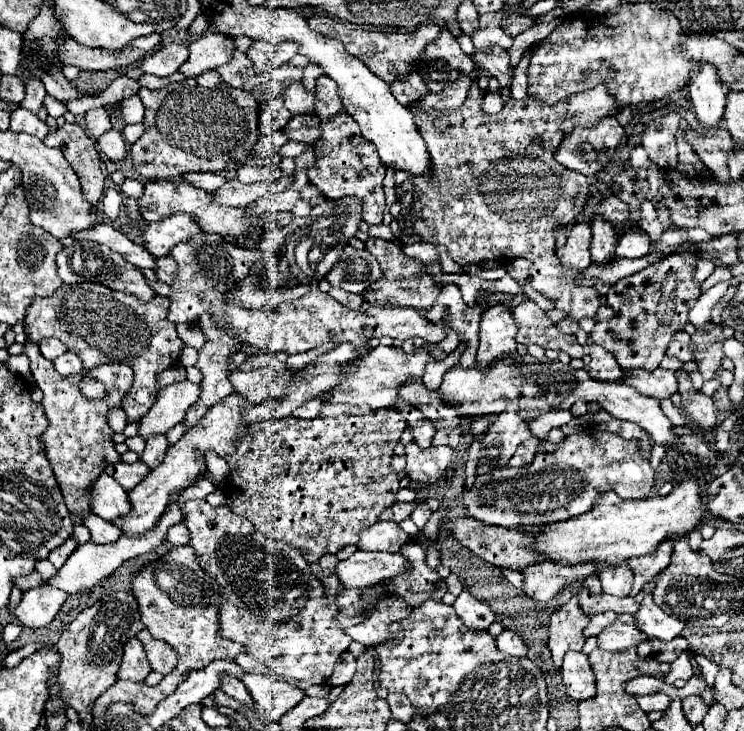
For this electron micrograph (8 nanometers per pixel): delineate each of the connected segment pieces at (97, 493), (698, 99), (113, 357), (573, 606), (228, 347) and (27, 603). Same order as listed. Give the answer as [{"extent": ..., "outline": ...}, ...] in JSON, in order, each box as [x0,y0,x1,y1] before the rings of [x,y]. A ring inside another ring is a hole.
[{"extent":[88,473,130,521],"outline":[[[102,473],[94,481],[94,485],[88,489],[90,509],[94,515],[98,515],[106,521],[112,521],[130,511],[130,503],[128,503],[126,495],[128,493],[122,489],[122,485],[116,479]]]},{"extent":[688,65,726,127],"outline":[[[702,65],[690,79],[688,93],[692,97],[694,113],[706,127],[716,127],[724,117],[726,107],[726,87],[720,85],[716,69],[712,65]]]},{"extent":[26,283,184,421],"outline":[[[98,283],[62,285],[52,297],[34,299],[26,311],[28,339],[39,344],[43,339],[60,339],[68,351],[76,353],[84,363],[84,373],[102,363],[124,363],[134,371],[132,393],[122,399],[128,421],[138,421],[158,395],[158,373],[176,367],[184,343],[176,333],[176,325],[166,319],[168,297],[154,295],[150,301],[138,301],[130,293],[118,293]]]},{"extent":[548,597,590,669],"outline":[[[572,597],[568,605],[560,607],[550,617],[550,639],[548,647],[552,651],[554,665],[560,669],[566,651],[582,651],[584,647],[584,627],[590,617],[586,617],[578,605],[578,597]]]},{"extent":[184,315,238,429],"outline":[[[206,315],[198,319],[198,327],[202,329],[202,333],[206,335],[208,341],[206,341],[206,345],[200,349],[198,363],[196,363],[196,367],[202,371],[204,379],[202,379],[202,383],[200,383],[200,387],[202,387],[200,399],[186,411],[186,417],[184,417],[184,423],[188,425],[188,429],[192,429],[194,425],[198,425],[198,421],[206,415],[206,409],[214,407],[218,401],[222,401],[222,397],[228,397],[228,395],[234,391],[234,389],[232,389],[232,383],[230,383],[230,379],[228,379],[228,375],[230,375],[228,361],[230,361],[230,357],[236,353],[234,345],[238,343],[238,339],[236,339],[234,335],[228,335],[228,333],[224,333],[222,329],[214,327],[214,321],[212,321],[210,317],[206,317]]]},{"extent":[12,583,66,627],"outline":[[[42,583],[40,587],[24,591],[12,613],[24,627],[46,627],[56,617],[64,601],[66,593],[60,589],[50,589],[50,585]]]}]

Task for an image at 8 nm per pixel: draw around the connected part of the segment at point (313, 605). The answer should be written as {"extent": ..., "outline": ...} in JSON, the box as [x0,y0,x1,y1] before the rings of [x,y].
{"extent":[184,499,448,683],"outline":[[[192,499],[184,503],[184,525],[190,529],[190,547],[194,547],[196,559],[200,561],[202,569],[208,577],[212,577],[218,583],[220,597],[224,597],[224,603],[220,605],[220,635],[228,637],[230,641],[236,641],[244,647],[244,651],[254,657],[256,661],[264,663],[266,667],[274,669],[280,675],[290,675],[296,681],[308,681],[308,683],[326,683],[334,671],[336,661],[344,651],[348,651],[348,645],[352,639],[346,635],[346,627],[356,625],[364,613],[374,609],[374,605],[384,595],[398,595],[402,597],[410,607],[422,605],[426,599],[442,599],[448,591],[446,581],[428,567],[426,563],[426,549],[422,549],[418,543],[406,543],[400,553],[408,559],[410,569],[406,573],[400,573],[398,577],[390,581],[380,581],[374,587],[364,589],[344,589],[344,593],[338,593],[338,599],[330,601],[322,589],[322,581],[310,571],[310,565],[304,561],[302,553],[298,549],[292,549],[290,545],[284,545],[280,541],[266,539],[264,533],[256,531],[252,523],[244,517],[234,515],[228,507],[212,507],[210,503],[202,499]]]}

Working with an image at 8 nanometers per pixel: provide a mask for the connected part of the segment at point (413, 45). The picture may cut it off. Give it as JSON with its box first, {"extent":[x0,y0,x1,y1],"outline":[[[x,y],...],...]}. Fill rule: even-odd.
{"extent":[308,15,440,83],"outline":[[[314,15],[308,19],[308,25],[322,35],[328,35],[332,39],[340,39],[348,53],[358,57],[374,75],[378,75],[386,83],[408,73],[408,69],[414,67],[412,63],[416,59],[420,59],[420,53],[424,53],[426,43],[434,41],[440,33],[440,27],[434,23],[426,23],[426,25],[416,27],[414,31],[402,31],[402,33],[398,33],[398,31],[366,31],[358,25],[338,23],[338,19],[334,19],[330,15]]]}

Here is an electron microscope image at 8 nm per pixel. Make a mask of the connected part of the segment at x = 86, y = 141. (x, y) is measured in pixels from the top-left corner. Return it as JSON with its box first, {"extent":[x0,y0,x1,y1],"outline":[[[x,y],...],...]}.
{"extent":[44,123,104,209],"outline":[[[66,123],[60,131],[50,133],[44,143],[48,147],[62,149],[64,157],[70,161],[82,183],[86,201],[90,201],[90,205],[96,209],[100,197],[104,195],[104,175],[100,171],[100,157],[94,139],[78,123]]]}

